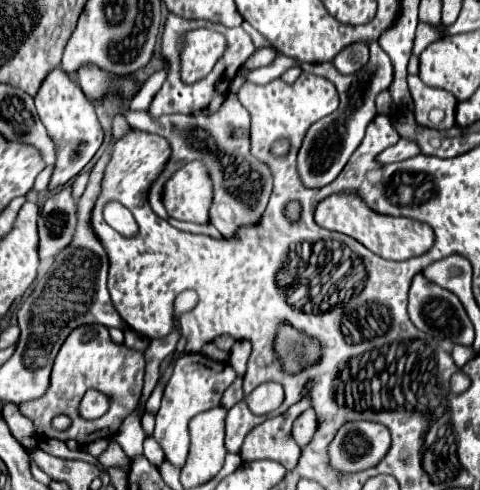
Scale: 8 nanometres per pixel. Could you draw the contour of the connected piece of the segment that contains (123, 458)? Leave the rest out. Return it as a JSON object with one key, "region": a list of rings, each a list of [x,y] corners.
{"region":[[[111,442],[109,448],[99,456],[99,462],[105,466],[105,468],[121,468],[121,470],[127,470],[131,460],[127,458],[127,454],[121,450],[119,444]]]}

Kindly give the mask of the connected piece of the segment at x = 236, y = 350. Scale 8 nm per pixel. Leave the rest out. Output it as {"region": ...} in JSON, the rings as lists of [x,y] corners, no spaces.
{"region":[[[237,340],[229,352],[229,362],[233,364],[233,370],[239,374],[245,374],[247,362],[252,350],[252,345],[248,340]]]}

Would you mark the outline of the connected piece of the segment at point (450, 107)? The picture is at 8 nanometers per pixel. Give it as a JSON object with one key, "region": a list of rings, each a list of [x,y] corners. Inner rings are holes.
{"region":[[[411,76],[411,96],[415,102],[415,120],[423,126],[435,128],[435,130],[449,130],[451,126],[455,126],[455,106],[457,100],[453,94],[439,90],[439,88],[431,88],[427,84],[423,84],[417,76]],[[431,110],[439,110],[439,120],[433,120],[429,114]]]}

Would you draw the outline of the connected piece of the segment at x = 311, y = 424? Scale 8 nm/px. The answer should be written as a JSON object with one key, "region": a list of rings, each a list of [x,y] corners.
{"region":[[[309,408],[293,422],[293,438],[297,440],[297,444],[307,444],[309,438],[313,436],[315,428],[317,428],[317,416]]]}

